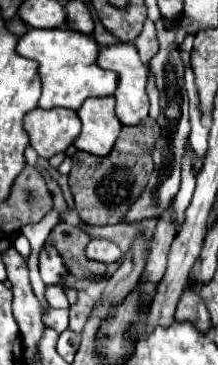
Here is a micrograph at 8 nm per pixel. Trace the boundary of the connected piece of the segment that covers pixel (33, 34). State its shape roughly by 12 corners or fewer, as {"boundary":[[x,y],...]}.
{"boundary":[[70,28],[28,30],[16,52],[38,62],[38,108],[78,110],[110,96],[98,44]]}

